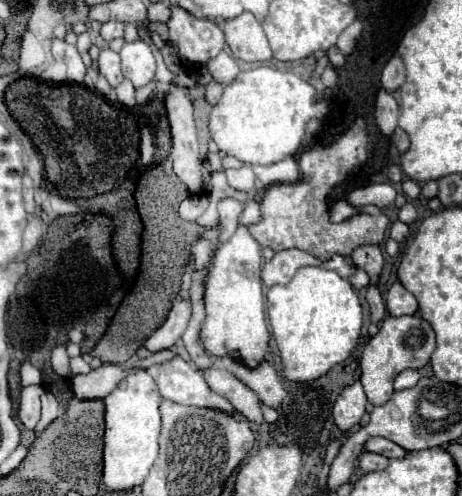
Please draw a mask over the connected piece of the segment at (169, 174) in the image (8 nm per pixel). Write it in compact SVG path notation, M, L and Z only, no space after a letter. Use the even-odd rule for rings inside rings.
M164 162L164 164L166 166L162 168L158 168L158 164L150 166L136 186L134 196L136 196L138 212L144 224L142 264L140 264L140 274L136 280L138 286L134 286L132 292L124 298L126 302L120 304L116 316L112 318L108 326L108 332L90 352L94 358L100 358L102 362L126 362L130 356L136 354L136 350L144 344L144 340L148 340L148 336L152 336L152 332L160 328L160 324L164 324L172 308L172 300L176 300L178 296L182 274L190 262L190 246L206 230L198 226L196 222L180 220L178 204L188 196L188 190L174 176L172 164L170 162Z

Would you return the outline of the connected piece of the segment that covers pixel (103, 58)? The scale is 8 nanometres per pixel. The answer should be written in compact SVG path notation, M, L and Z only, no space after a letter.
M104 48L100 52L98 64L100 64L100 74L104 74L106 80L110 82L110 86L116 88L124 78L122 70L120 70L120 56L116 52L112 52L110 48Z

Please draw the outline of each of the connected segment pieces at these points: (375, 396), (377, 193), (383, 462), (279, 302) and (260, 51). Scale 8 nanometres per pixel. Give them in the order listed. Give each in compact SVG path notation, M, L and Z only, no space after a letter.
M418 314L412 316L388 316L384 318L378 334L374 334L362 352L362 386L372 404L386 404L394 392L392 382L394 378L408 368L426 366L432 352L436 350L436 334L428 320L420 318Z
M370 184L364 188L358 188L354 192L350 192L348 202L352 206L366 206L366 204L374 204L378 208L384 208L388 204L392 204L396 198L396 190L392 188L392 184Z
M362 452L360 454L360 468L362 472L376 472L376 470L384 470L388 466L388 458L374 454L374 452Z
M306 266L282 286L272 286L266 294L272 336L280 350L282 372L292 382L312 382L332 366L344 362L358 342L362 328L362 306L348 280L332 270Z
M244 12L232 20L224 20L226 44L232 54L244 62L270 62L272 50L264 36L262 24L250 14Z

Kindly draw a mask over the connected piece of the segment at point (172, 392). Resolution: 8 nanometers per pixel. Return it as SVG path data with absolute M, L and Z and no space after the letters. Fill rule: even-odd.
M174 358L162 364L150 366L148 374L154 378L160 394L172 402L202 406L202 408L216 408L216 410L234 414L232 404L226 398L212 392L204 376L182 358Z

